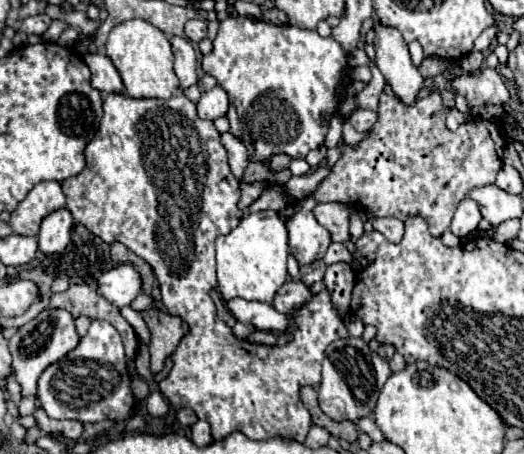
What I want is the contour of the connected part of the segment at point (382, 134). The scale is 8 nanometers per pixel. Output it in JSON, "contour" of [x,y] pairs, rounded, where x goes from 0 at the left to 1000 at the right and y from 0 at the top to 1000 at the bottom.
{"contour":[[[729,207],[729,211],[725,211],[725,233],[721,233],[721,269],[718,269],[718,273],[710,278],[710,286],[702,291],[702,304],[691,308],[691,313],[687,313],[683,322],[676,322],[676,326],[653,317],[656,339],[653,339],[649,352],[637,361],[630,388],[626,388],[626,392],[622,392],[622,396],[618,396],[599,423],[595,423],[595,432],[607,436],[607,445],[653,445],[653,449],[672,449],[672,454],[679,454],[679,458],[702,458],[702,463],[710,463],[710,471],[714,471],[718,480],[752,476],[752,480],[775,489],[775,480],[805,476],[805,480],[813,480],[813,489],[817,489],[817,507],[821,507],[821,515],[824,515],[828,524],[840,524],[840,520],[859,502],[859,489],[863,489],[863,480],[866,480],[866,467],[870,467],[878,441],[889,436],[889,419],[897,419],[897,414],[905,414],[905,410],[943,405],[947,383],[950,383],[954,370],[958,370],[958,339],[962,339],[962,326],[966,326],[966,308],[958,304],[950,273],[939,269],[939,264],[897,260],[897,264],[889,264],[885,273],[878,273],[874,286],[866,286],[866,291],[851,286],[849,264],[855,244],[857,240],[844,229],[844,216],[840,216],[836,207],[821,207],[821,211],[813,211],[809,225],[805,225],[805,216],[798,216],[798,225],[794,225],[790,233],[767,233],[767,225],[760,225],[756,216],[744,216],[740,207]]]}

